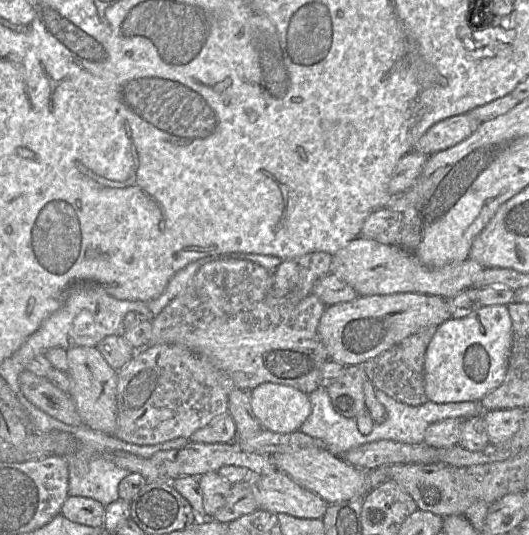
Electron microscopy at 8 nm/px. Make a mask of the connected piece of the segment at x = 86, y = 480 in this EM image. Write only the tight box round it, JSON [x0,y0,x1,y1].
[30,410,190,506]

